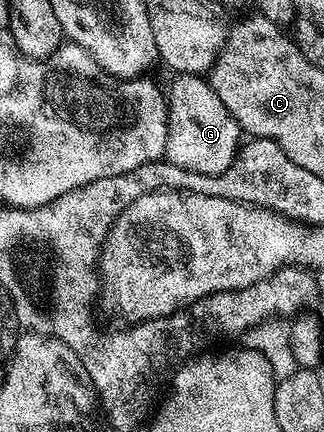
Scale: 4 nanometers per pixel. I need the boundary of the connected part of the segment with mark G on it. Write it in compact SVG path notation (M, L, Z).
M183 73L172 78L173 94L167 97L171 114L167 126L168 160L180 169L197 174L222 175L238 158L243 145L243 130L237 120L223 107L223 99L204 76Z

